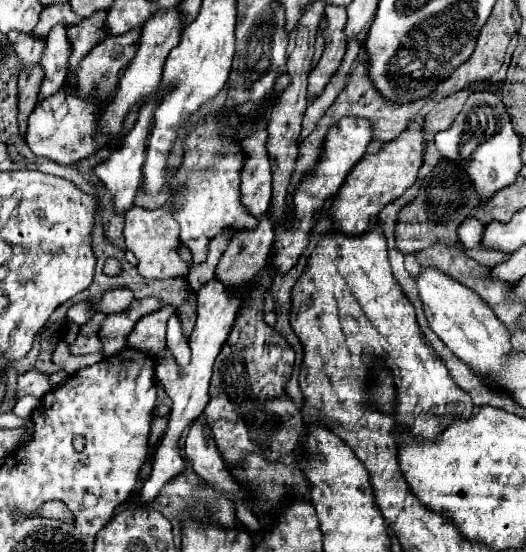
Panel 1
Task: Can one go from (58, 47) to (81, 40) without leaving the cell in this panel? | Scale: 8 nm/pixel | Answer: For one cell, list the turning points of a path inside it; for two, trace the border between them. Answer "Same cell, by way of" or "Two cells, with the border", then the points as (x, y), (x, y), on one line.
Two cells, with the border (66, 87), (66, 80), (69, 76), (69, 55), (72, 55), (72, 49), (67, 35), (67, 26)

